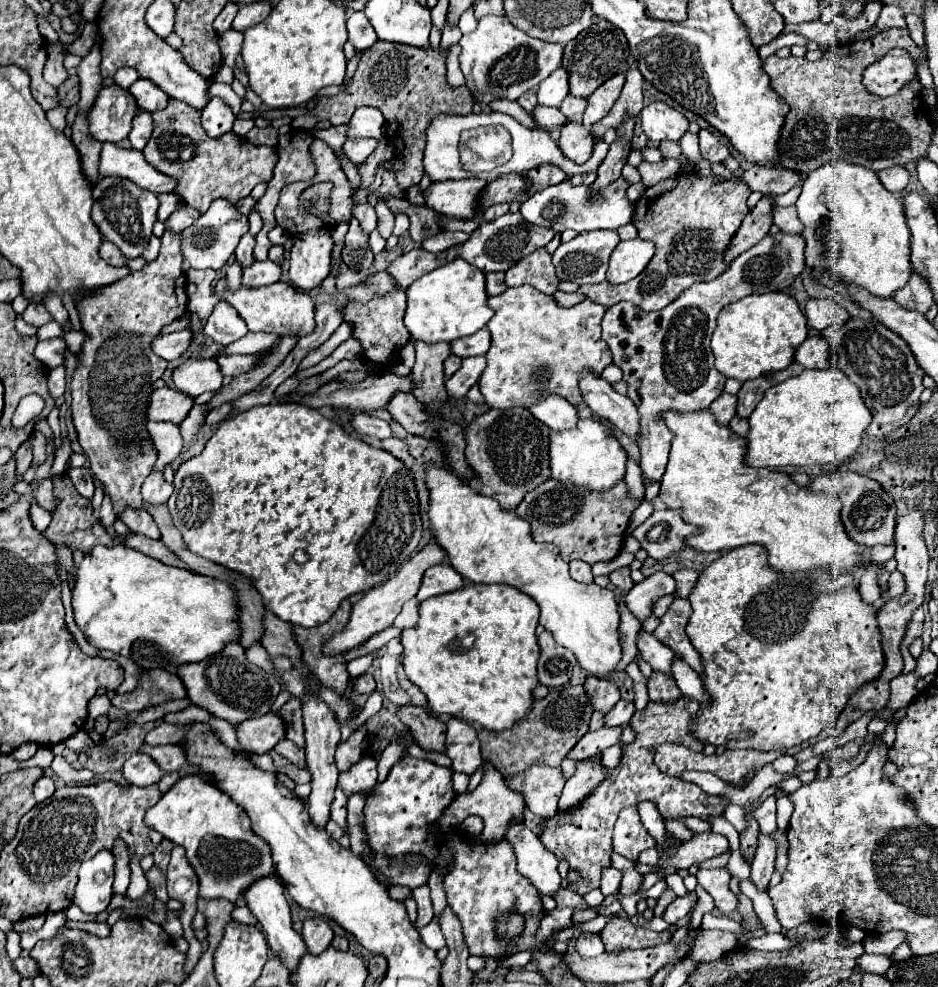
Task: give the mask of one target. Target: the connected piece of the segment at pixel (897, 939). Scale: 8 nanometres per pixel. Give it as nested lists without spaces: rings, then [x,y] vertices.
[[[889,931],[881,935],[867,935],[863,939],[863,949],[865,953],[879,953],[879,955],[891,955],[901,943],[905,943],[905,933],[903,931]]]

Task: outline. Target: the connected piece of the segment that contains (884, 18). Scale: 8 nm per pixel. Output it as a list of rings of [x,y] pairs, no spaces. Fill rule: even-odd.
[[[885,5],[877,23],[875,23],[875,29],[869,31],[869,33],[859,33],[855,39],[867,39],[871,35],[875,35],[877,31],[883,31],[887,27],[905,27],[905,19],[903,19],[903,11],[899,7],[893,7],[893,5]]]

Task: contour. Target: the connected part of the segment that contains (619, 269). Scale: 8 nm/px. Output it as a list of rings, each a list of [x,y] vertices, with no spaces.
[[[643,239],[619,241],[609,259],[607,281],[627,283],[635,279],[647,267],[653,253],[655,253],[655,247],[651,241],[643,241]]]

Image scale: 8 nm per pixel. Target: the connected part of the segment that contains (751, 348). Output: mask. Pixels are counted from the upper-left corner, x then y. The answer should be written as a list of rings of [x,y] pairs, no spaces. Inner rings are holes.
[[[783,291],[749,295],[723,307],[711,337],[711,349],[715,355],[715,369],[741,383],[789,367],[793,355],[805,369],[827,369],[831,365],[829,343],[825,343],[823,335],[807,337],[807,319],[803,311],[797,301]]]

